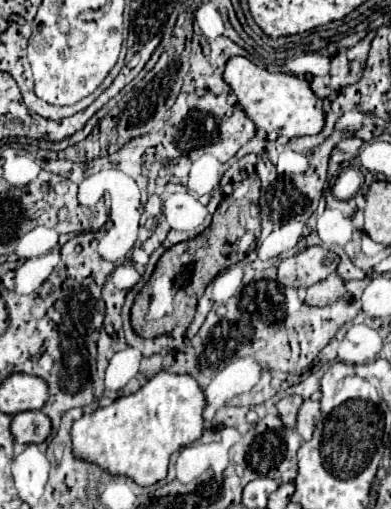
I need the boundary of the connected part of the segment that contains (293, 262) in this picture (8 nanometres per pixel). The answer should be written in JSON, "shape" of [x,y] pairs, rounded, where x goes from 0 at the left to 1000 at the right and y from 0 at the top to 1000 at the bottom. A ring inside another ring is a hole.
{"shape":[[[790,483],[714,519],[708,550],[734,566],[790,566],[857,534],[862,519],[867,503],[852,491],[831,483]]]}

